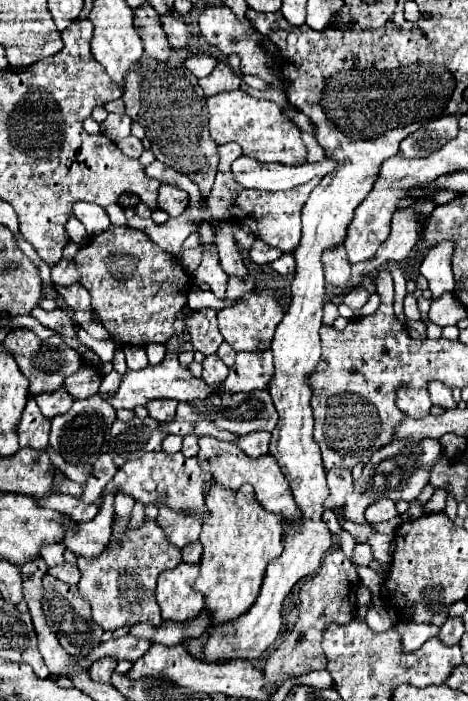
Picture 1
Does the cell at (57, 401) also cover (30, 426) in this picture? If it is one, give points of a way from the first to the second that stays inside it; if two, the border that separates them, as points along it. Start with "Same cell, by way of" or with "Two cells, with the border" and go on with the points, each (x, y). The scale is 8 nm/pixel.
Two cells, with the border (31, 396), (37, 402), (37, 405), (39, 406), (41, 413), (45, 417), (47, 417), (48, 420), (50, 420)

